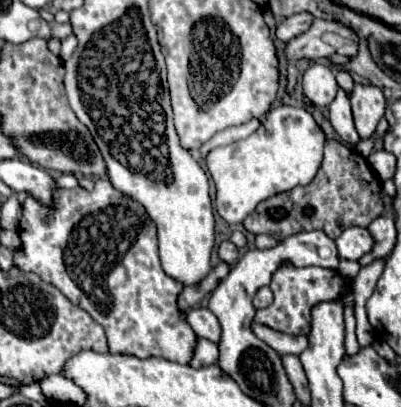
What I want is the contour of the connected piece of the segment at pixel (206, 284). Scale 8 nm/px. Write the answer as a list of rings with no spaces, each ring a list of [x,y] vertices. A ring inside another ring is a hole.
[[[220,261],[200,283],[184,287],[177,299],[178,308],[187,310],[193,308],[195,304],[199,304],[204,296],[214,290],[219,282],[227,276],[229,270],[228,264]]]

